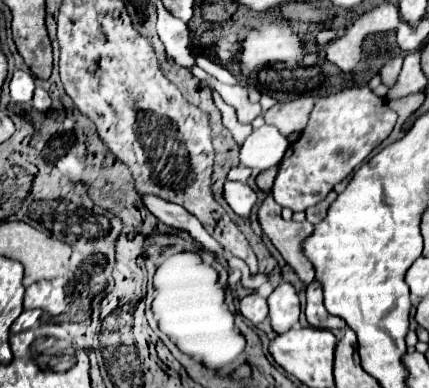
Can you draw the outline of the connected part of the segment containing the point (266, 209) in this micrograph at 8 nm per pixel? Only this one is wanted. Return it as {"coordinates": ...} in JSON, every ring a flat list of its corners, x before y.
{"coordinates":[[270,167,270,169,266,169,266,171,262,171,262,173,256,175,256,185,258,185,260,191,264,191,264,199,262,199,260,207,258,207,258,223,260,223,262,231,270,237,272,245,280,251,280,255,284,257,284,261,286,261,286,263,294,269,294,273,300,277,300,281,302,281,304,285,310,285,310,283,314,281,314,269,312,269,312,263,302,255,300,245,302,245,302,241,312,233,314,227,312,227,312,223,308,223,308,221,294,223,294,221,284,221,284,219,282,219,282,215,280,215,282,207,280,207,278,203,274,203,274,199,270,197,270,187,272,187,272,181,274,181,274,177,276,177,276,171,278,171,278,167]]}

